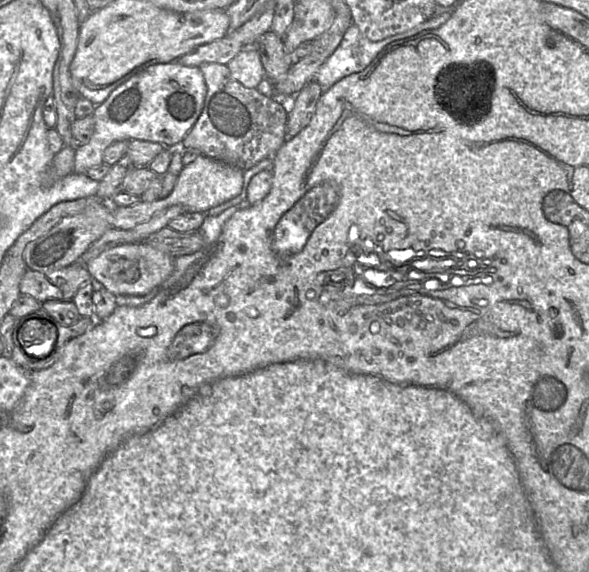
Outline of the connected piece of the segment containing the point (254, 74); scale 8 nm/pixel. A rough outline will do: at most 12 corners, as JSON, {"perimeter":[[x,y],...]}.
{"perimeter":[[254,46],[227,63],[232,77],[247,88],[267,78]]}

